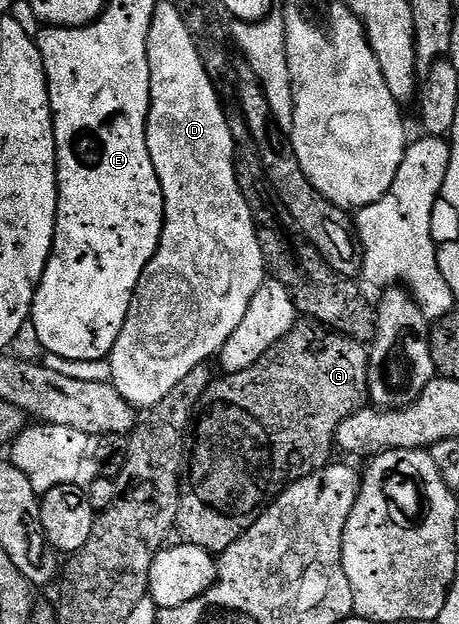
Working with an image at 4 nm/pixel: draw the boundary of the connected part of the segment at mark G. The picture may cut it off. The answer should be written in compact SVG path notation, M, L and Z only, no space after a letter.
M303 319L293 326L289 335L285 335L282 341L277 342L256 365L245 371L220 376L220 381L219 378L212 380L211 386L203 392L203 397L199 400L198 417L193 425L193 440L189 445L189 472L186 474L185 484L181 489L179 510L175 520L174 532L179 533L178 540L182 544L201 547L212 555L222 555L230 545L237 543L237 539L241 539L241 535L245 535L245 531L249 531L249 527L253 527L251 519L259 518L257 509L266 510L267 506L280 493L284 493L290 485L296 485L302 477L307 477L315 470L324 469L326 465L332 464L331 449L333 453L336 448L335 432L337 427L345 419L353 416L357 410L364 408L369 397L367 391L368 352L368 346L364 342L357 341L353 337L347 337L344 333L336 333L334 329L320 325L317 321Z

